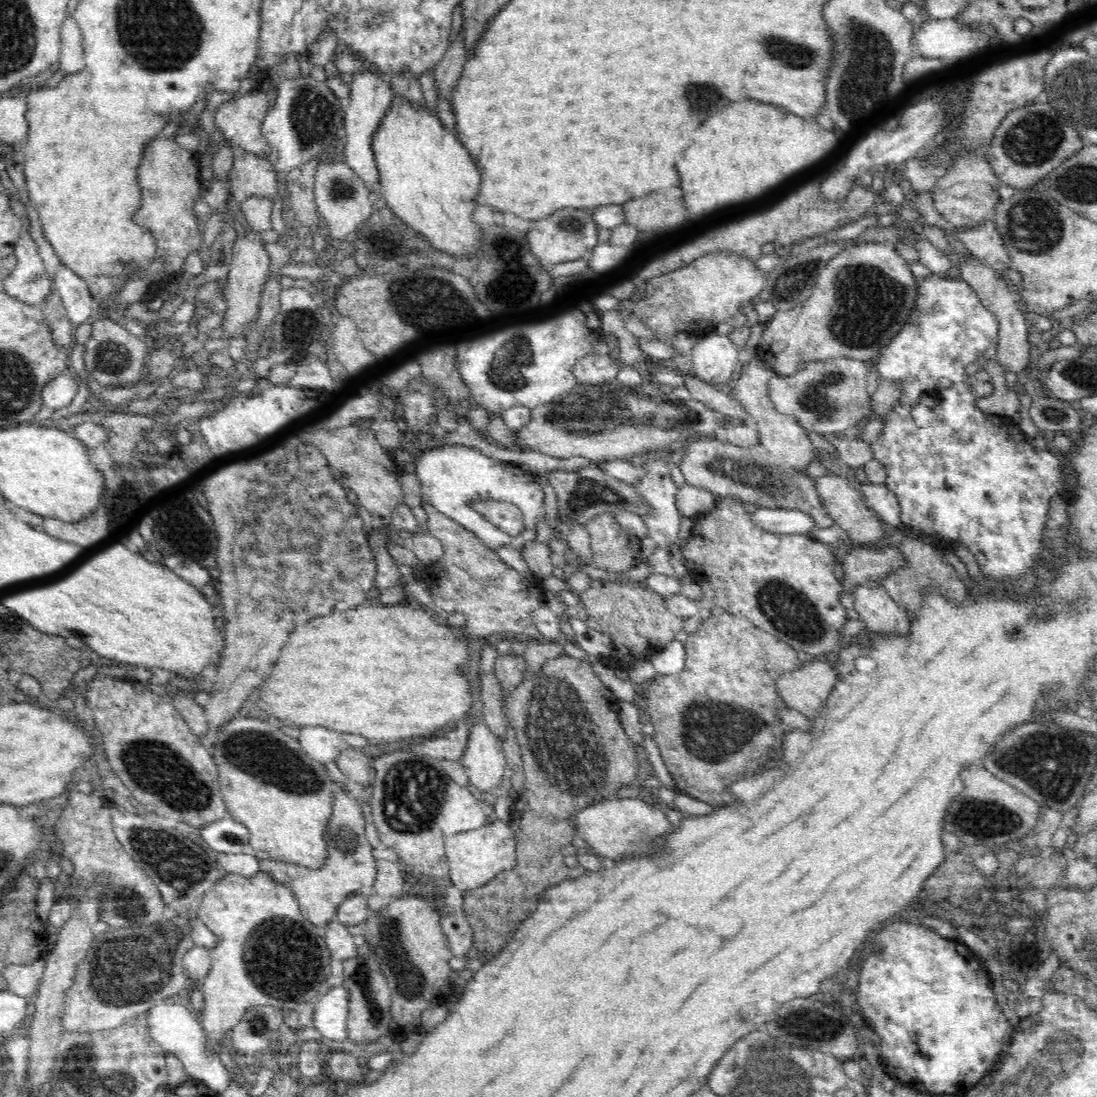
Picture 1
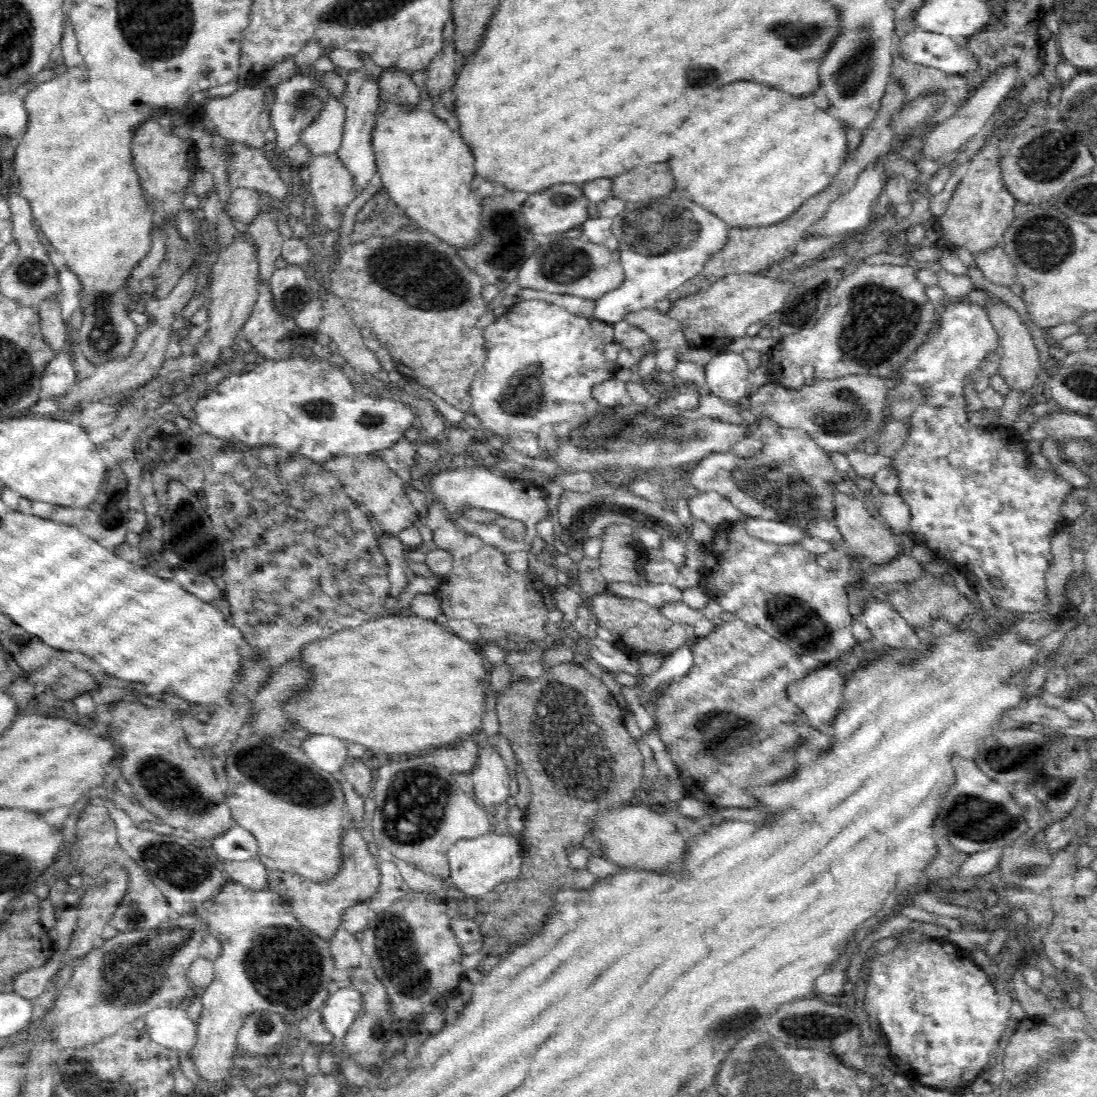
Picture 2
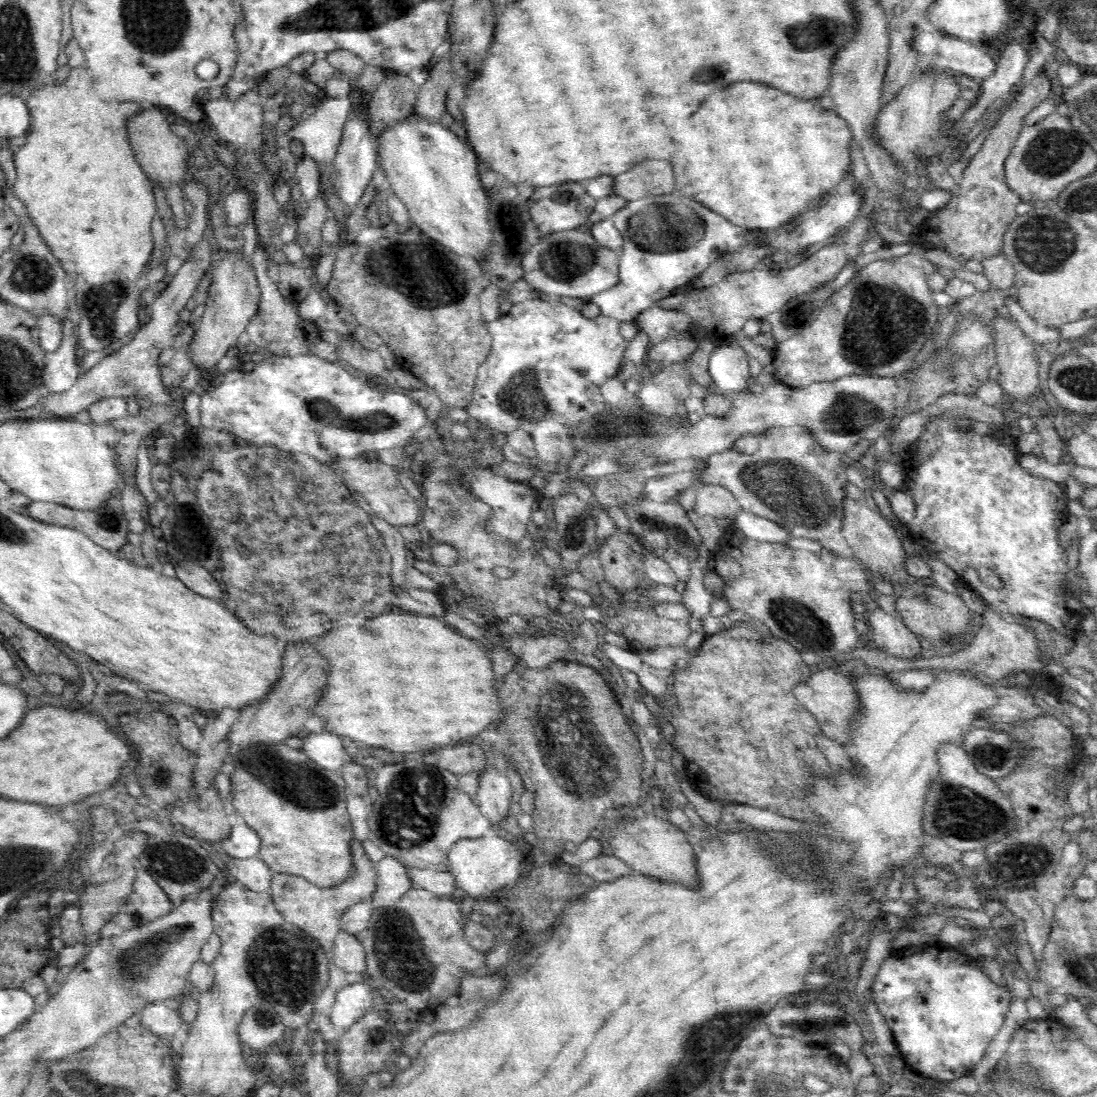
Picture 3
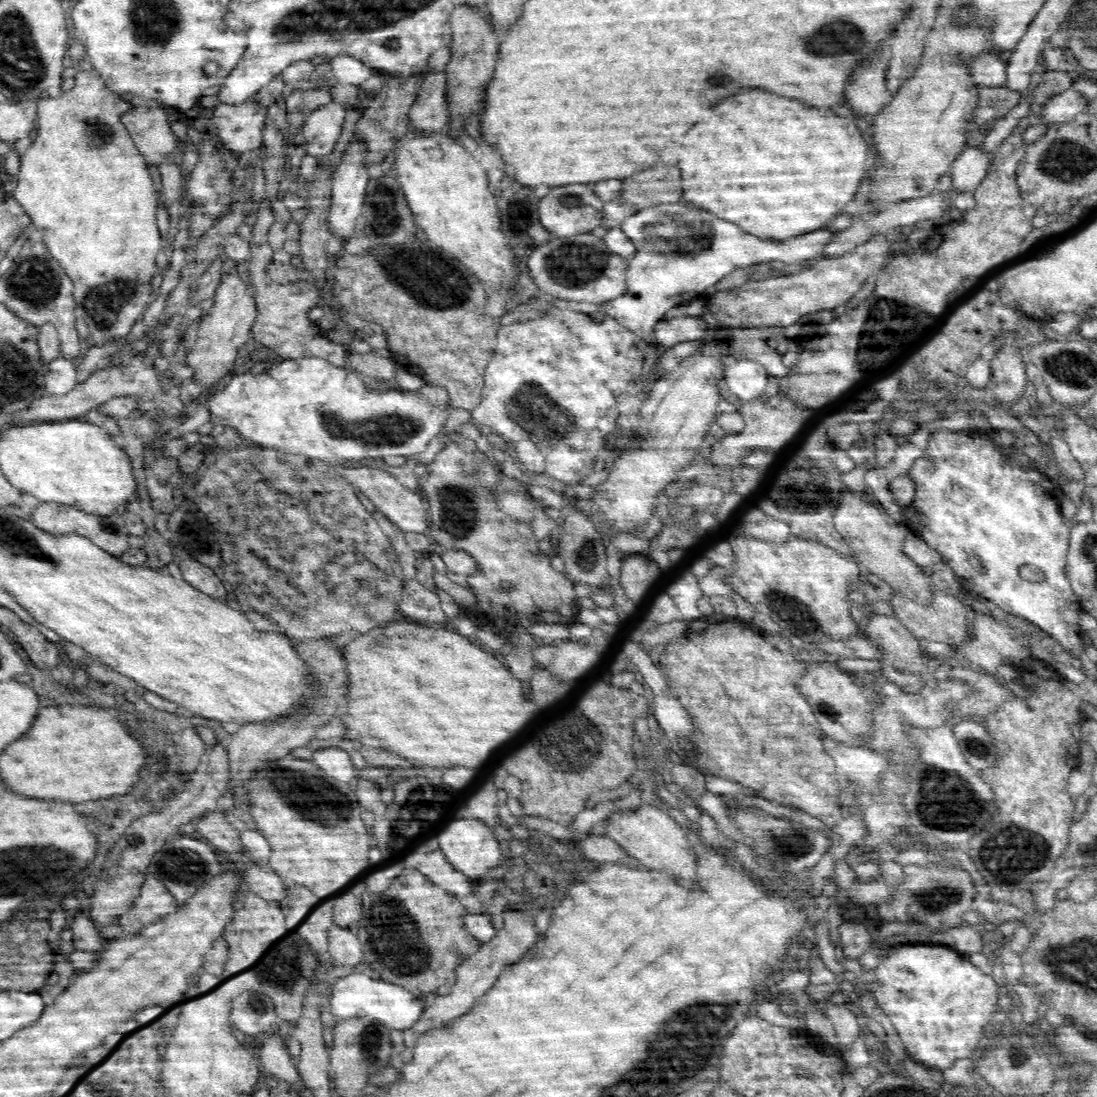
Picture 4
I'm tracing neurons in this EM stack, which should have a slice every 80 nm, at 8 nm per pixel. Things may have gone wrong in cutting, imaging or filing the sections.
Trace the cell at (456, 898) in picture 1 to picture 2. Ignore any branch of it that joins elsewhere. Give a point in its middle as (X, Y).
(469, 939)

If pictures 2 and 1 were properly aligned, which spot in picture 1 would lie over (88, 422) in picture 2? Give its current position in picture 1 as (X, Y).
(94, 434)

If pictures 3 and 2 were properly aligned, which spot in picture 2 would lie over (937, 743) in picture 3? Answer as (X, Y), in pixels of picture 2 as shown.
(937, 743)

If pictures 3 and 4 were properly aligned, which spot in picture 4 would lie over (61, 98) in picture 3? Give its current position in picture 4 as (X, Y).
(62, 100)

